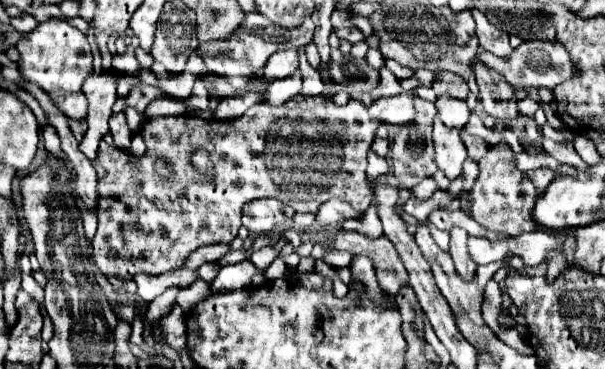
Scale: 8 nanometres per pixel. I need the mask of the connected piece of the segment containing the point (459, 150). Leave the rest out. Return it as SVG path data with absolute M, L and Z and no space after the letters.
M436 116L432 140L434 140L434 148L436 148L438 168L450 180L454 180L456 176L462 174L462 164L466 160L466 148L464 148L462 140L460 140L460 130L458 128L448 128Z

